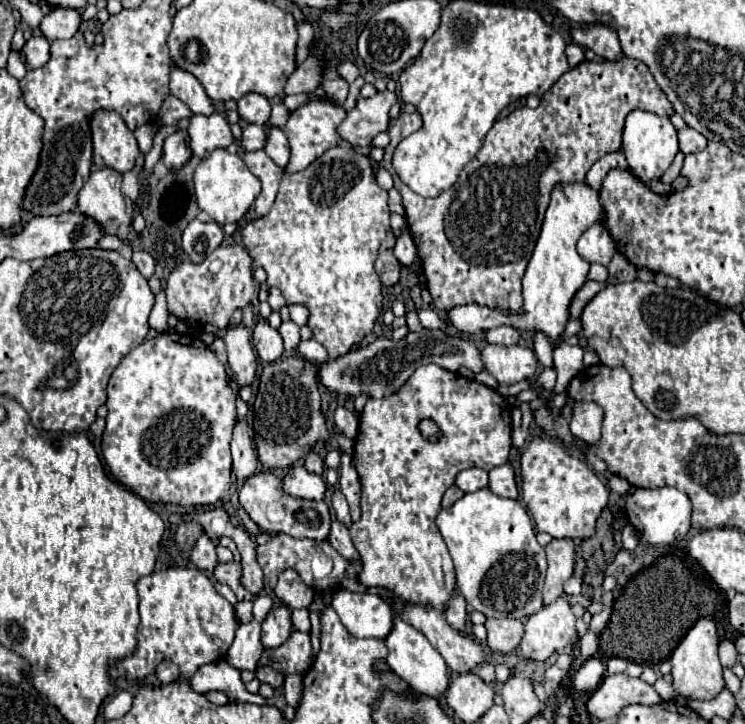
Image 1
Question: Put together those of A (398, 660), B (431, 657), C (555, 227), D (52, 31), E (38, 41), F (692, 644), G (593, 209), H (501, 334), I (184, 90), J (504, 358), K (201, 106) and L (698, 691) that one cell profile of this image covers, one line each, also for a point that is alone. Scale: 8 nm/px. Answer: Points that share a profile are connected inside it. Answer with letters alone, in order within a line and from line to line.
A B
C G
D
E
F L
H
I K
J

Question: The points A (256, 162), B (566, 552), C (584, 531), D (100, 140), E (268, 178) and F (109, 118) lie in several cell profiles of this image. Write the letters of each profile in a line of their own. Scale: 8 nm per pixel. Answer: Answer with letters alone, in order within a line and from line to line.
A E
B
C
D F

